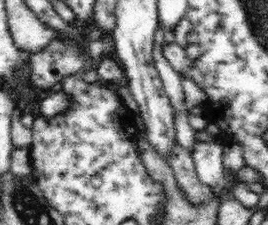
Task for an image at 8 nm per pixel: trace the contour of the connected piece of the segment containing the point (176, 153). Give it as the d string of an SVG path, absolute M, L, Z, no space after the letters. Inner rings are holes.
M177 143L167 162L173 169L178 187L184 191L186 198L193 205L201 205L211 197L211 188L199 179L192 155L187 149L183 149Z

